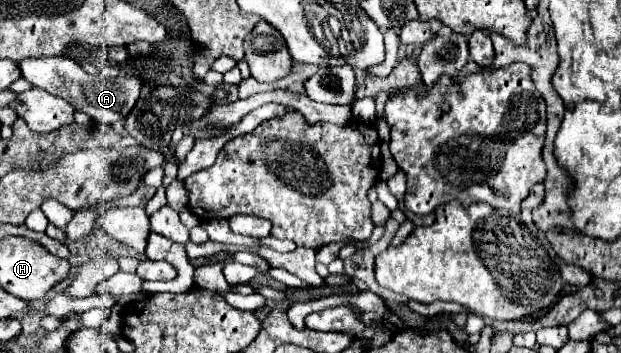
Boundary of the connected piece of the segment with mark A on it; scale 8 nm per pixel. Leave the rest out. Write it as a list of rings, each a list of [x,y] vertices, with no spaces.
[[[64,57],[24,59],[18,63],[18,67],[22,71],[22,77],[30,85],[46,89],[48,93],[66,99],[76,111],[84,111],[104,125],[120,123],[138,101],[138,95],[146,83],[144,79],[138,79],[138,75],[120,75],[116,79],[102,77],[102,75],[88,75],[76,61],[64,59]]]

